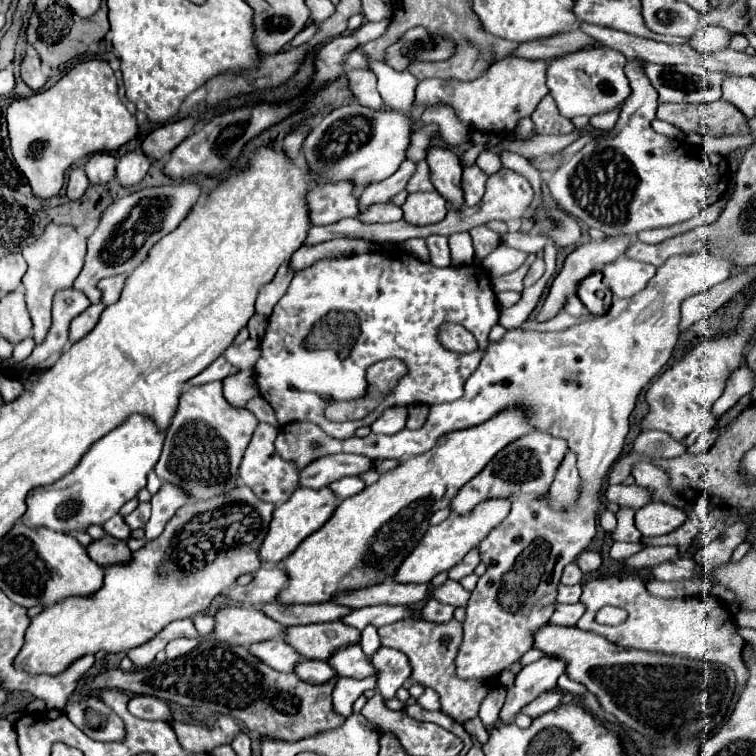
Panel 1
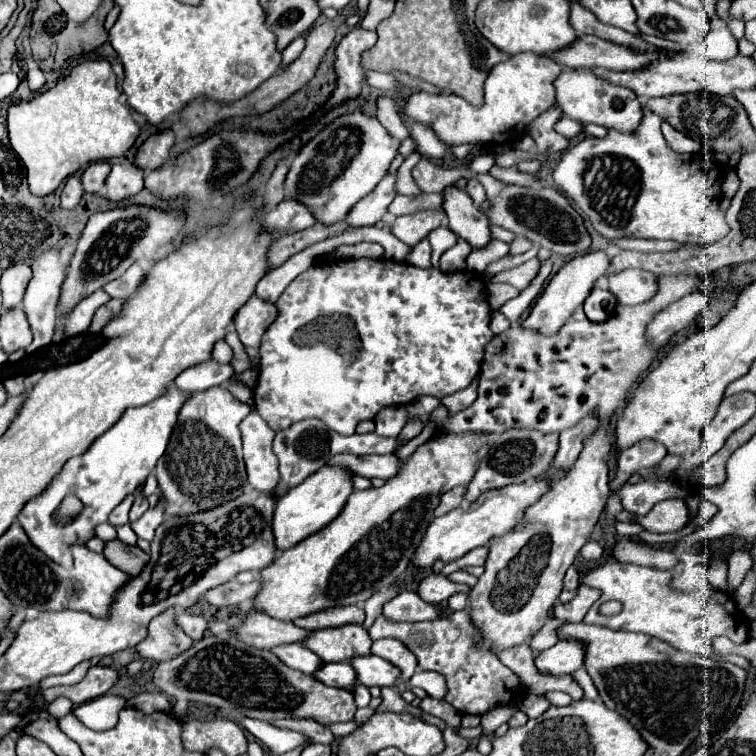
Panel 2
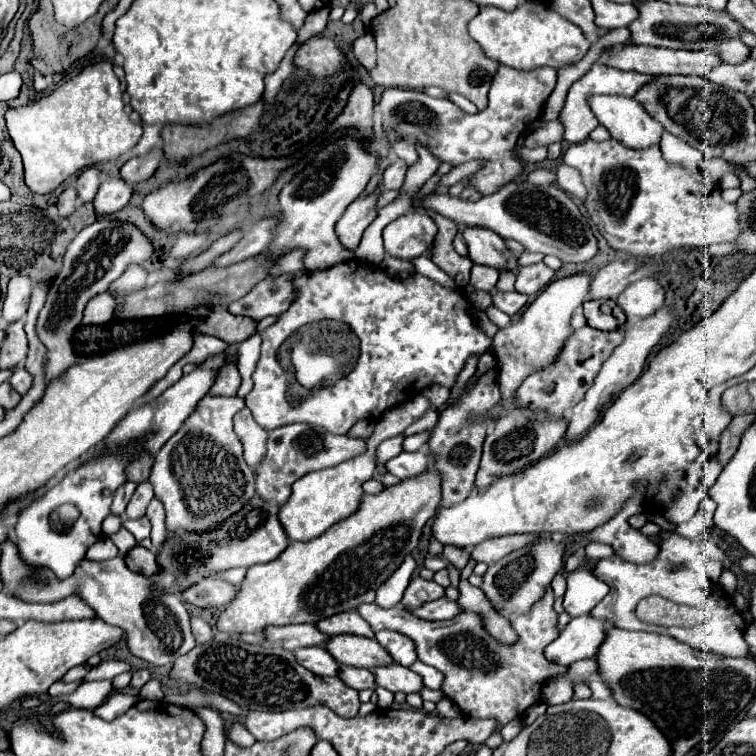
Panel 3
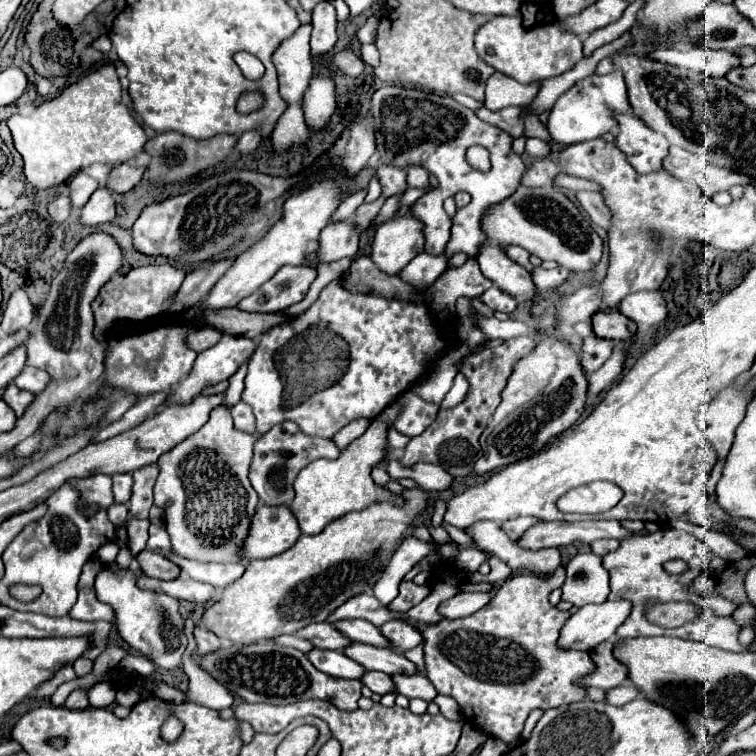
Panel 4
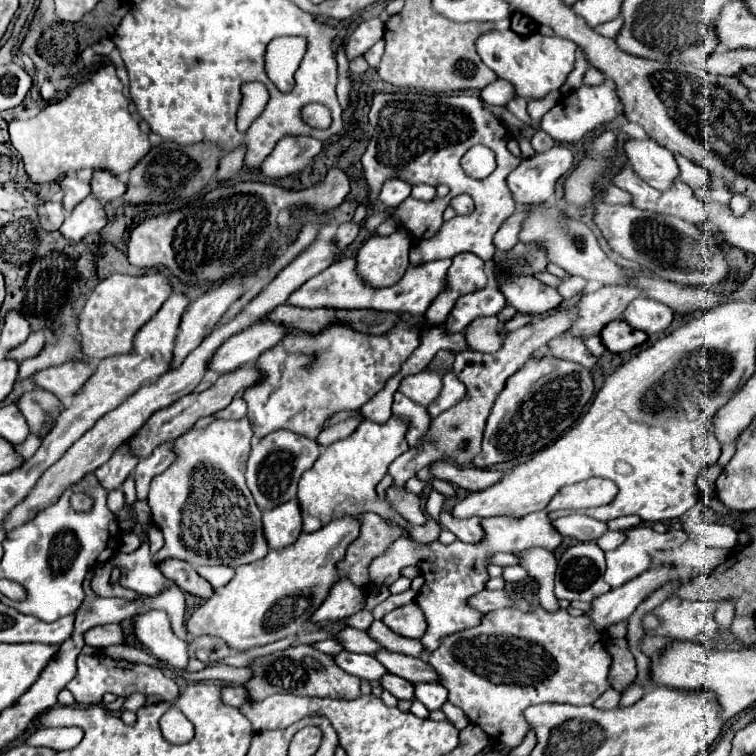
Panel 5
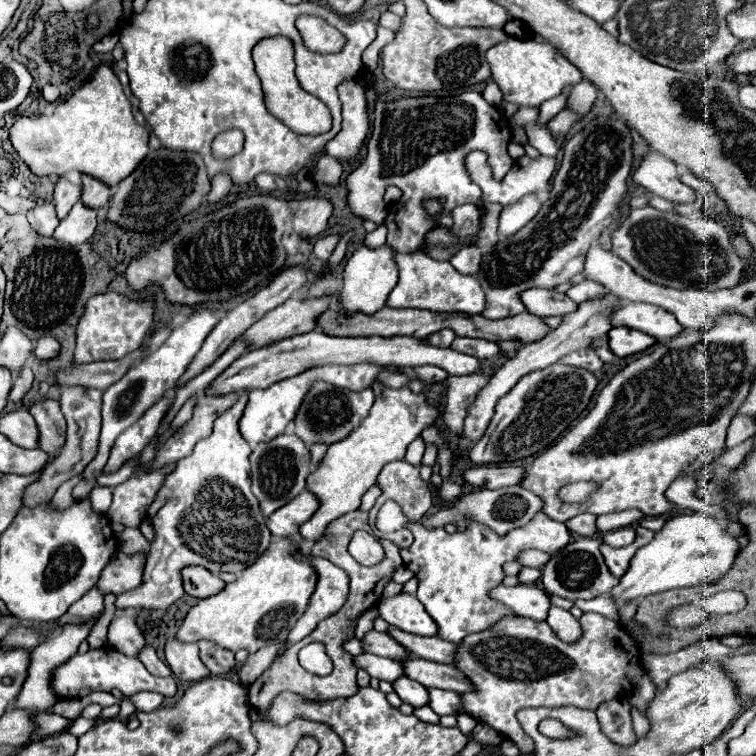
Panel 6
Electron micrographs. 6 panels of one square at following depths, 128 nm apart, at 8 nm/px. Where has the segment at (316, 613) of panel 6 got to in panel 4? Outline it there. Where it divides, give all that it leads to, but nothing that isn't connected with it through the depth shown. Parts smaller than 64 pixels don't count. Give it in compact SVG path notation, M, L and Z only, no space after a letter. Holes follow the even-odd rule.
M563 565L550 576L532 576L530 572L516 574L508 578L476 614L458 620L440 620L440 624L410 620L406 614L392 612L388 606L380 604L372 594L360 594L344 602L328 622L364 618L382 626L394 618L414 624L424 638L426 672L436 692L452 696L468 722L508 744L520 736L534 708L556 708L584 700L584 688L576 686L576 680L590 674L594 664L588 652L556 648L560 628L570 614L560 612L548 602L550 592L560 588L565 579Z

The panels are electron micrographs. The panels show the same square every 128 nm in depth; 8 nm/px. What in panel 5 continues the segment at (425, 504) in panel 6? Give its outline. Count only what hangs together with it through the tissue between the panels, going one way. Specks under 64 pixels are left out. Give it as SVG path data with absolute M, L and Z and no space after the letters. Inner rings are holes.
M566 306L562 310L558 310L556 314L550 314L542 320L538 320L534 326L524 326L520 330L514 330L510 334L506 334L504 344L498 352L492 354L484 354L484 352L474 352L474 350L466 350L460 352L454 360L452 372L466 384L468 394L462 402L458 402L456 406L452 406L450 410L442 412L440 416L436 416L428 428L428 432L422 436L422 444L410 448L408 452L404 452L402 456L398 456L392 464L388 474L394 478L394 486L404 486L404 482L422 470L424 466L428 466L434 460L448 460L460 466L468 466L472 464L472 460L480 454L480 444L482 444L482 432L488 420L488 414L498 398L498 392L504 388L506 380L524 366L524 362L532 356L532 352L540 350L542 346L546 346L546 342L554 336L560 336L564 332L568 332L568 324L572 324L572 306Z

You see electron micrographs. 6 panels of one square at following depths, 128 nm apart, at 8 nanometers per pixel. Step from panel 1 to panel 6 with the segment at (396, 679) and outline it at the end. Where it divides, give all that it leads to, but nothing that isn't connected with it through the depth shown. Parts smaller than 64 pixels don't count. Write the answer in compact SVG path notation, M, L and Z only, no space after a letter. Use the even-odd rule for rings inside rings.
M402 592L394 598L380 600L378 612L380 618L384 618L390 626L396 626L404 632L418 636L436 636L436 622L428 616L416 596Z

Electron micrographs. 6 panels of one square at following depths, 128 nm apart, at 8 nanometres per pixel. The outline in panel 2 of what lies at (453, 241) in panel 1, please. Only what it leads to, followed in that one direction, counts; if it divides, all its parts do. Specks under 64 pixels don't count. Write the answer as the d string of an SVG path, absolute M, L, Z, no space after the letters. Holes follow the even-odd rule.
M458 238L458 242L446 250L440 258L440 270L442 272L458 272L458 270L466 270L466 258L472 252L470 244L462 238Z

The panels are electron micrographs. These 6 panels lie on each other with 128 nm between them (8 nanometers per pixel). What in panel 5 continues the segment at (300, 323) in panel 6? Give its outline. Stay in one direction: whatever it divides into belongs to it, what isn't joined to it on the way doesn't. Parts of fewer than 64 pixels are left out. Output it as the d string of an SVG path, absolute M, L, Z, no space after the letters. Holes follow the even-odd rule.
M272 322L252 324L250 328L230 336L218 348L218 352L208 360L206 368L216 374L228 374L228 372L234 372L236 368L252 364L264 350L280 342L286 332L290 330Z

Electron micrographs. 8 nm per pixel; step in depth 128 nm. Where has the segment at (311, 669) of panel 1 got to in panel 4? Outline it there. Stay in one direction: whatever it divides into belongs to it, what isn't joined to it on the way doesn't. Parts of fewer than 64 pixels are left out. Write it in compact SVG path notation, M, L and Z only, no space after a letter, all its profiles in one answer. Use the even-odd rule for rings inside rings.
M366 672L366 674L360 678L360 682L362 682L364 686L368 686L368 688L370 688L372 692L376 692L376 694L394 692L394 684L392 684L390 676L384 674L384 672Z

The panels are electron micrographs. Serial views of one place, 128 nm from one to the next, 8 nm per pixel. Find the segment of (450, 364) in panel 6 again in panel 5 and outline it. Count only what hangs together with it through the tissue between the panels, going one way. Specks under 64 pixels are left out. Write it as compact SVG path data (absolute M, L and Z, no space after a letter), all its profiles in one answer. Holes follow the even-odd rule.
M250 366L250 368L238 368L238 370L234 370L234 372L222 374L222 376L216 380L216 384L214 384L212 388L208 388L208 390L204 390L204 392L200 392L200 394L194 394L194 392L192 392L192 394L186 394L186 396L182 396L180 400L176 400L172 406L162 408L160 412L154 412L154 414L148 418L148 422L144 424L144 428L140 428L140 432L136 432L136 436L130 436L130 438L126 440L130 452L132 452L134 456L138 456L138 458L144 458L144 456L150 456L160 444L174 442L176 438L180 438L180 436L184 436L188 430L192 430L194 424L196 424L200 418L204 418L204 416L214 416L218 410L226 408L226 406L232 402L232 398L234 398L240 390L248 388L250 384L254 384L254 382L258 380L258 376L260 376L260 374L258 374L258 370L256 370L254 366Z

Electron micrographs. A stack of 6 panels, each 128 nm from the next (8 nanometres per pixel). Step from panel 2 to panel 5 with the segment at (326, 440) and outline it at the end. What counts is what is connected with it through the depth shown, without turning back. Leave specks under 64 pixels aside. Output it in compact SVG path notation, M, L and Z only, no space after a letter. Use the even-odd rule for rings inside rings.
M276 430L252 444L252 452L248 458L246 484L258 504L260 510L270 510L288 500L296 498L296 484L300 476L312 468L316 458L320 456L322 446L316 440L300 436L292 430Z

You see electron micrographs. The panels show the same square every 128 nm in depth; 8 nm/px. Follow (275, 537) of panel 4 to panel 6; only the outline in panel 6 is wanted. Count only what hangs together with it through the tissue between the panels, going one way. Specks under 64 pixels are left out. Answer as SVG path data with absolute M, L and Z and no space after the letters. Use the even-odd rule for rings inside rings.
M304 490L300 492L300 496L284 504L284 508L278 508L276 512L272 512L272 516L268 516L266 520L268 530L276 538L294 538L298 536L300 524L304 524L314 514L316 508L318 508L316 496Z

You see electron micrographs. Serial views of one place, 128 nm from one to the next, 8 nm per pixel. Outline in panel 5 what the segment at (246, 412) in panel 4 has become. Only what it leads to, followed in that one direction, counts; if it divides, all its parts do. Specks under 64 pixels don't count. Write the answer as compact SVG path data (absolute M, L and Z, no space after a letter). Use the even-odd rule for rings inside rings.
M236 394L234 400L232 400L232 404L230 404L228 408L220 410L220 412L216 414L216 418L232 418L232 420L246 418L246 402L244 402L244 398L242 398L240 394Z

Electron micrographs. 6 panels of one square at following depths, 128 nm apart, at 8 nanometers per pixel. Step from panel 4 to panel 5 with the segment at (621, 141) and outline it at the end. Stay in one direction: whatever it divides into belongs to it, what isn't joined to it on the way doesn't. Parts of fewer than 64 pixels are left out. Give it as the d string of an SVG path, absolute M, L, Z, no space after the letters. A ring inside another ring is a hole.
M630 138L624 144L624 152L634 172L656 190L670 188L674 178L678 176L678 164L674 160L674 154L656 144L656 140L652 138Z

